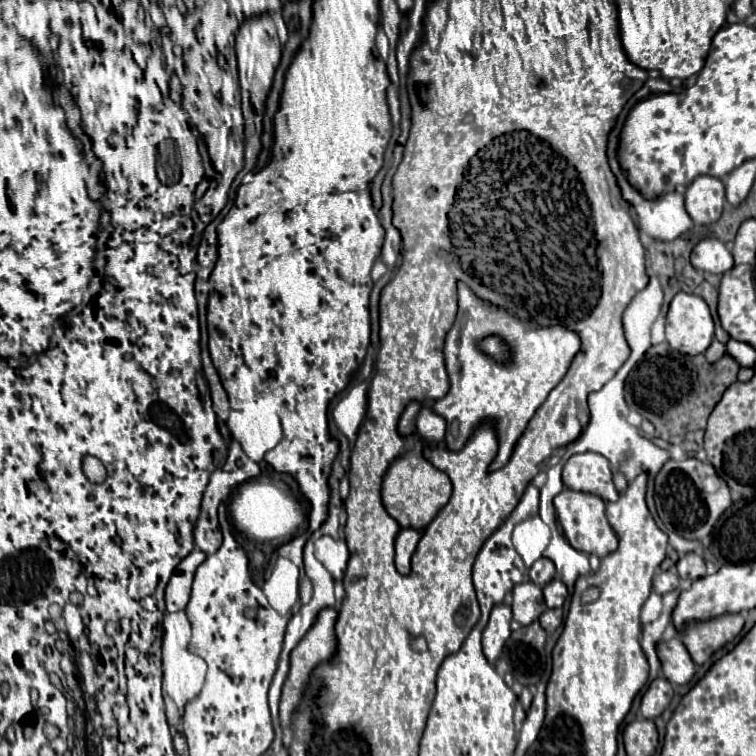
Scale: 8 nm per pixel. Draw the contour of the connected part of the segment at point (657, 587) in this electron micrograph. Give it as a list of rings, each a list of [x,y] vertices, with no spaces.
[[[667,569],[667,571],[661,571],[653,577],[653,591],[663,595],[667,591],[673,591],[679,587],[679,577],[675,573],[675,569]]]

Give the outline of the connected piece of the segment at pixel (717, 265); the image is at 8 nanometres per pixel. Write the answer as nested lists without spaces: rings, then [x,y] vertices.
[[[709,237],[709,239],[701,239],[693,251],[691,251],[691,265],[697,271],[705,271],[705,273],[725,273],[733,267],[733,257],[729,253],[729,249],[723,245],[723,241]]]

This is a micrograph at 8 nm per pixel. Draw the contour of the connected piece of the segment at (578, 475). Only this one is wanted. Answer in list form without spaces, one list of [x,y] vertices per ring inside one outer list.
[[[577,453],[569,457],[563,465],[563,483],[573,491],[597,495],[605,503],[619,497],[611,479],[609,461],[599,453]]]

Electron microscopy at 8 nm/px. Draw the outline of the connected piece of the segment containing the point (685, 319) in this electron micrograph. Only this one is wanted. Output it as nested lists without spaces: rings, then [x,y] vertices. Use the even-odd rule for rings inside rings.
[[[677,293],[667,311],[665,335],[667,343],[679,353],[705,353],[715,337],[713,317],[707,303],[699,295]]]

